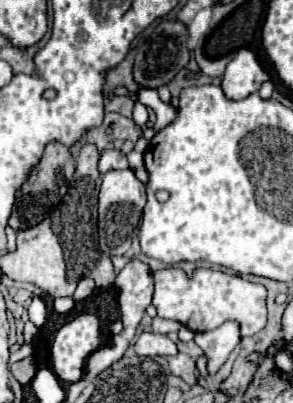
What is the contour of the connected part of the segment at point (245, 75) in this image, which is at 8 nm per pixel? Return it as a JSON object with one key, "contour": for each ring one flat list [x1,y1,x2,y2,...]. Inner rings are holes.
{"contour":[[240,49,238,55,226,65,222,75,222,91,228,99,238,101,256,93,264,81,268,81,268,73,258,63,256,55,250,49]]}

